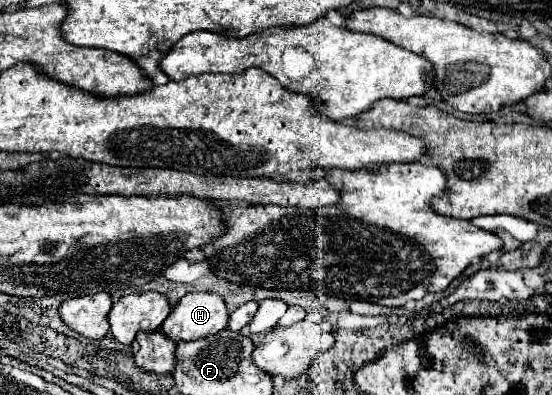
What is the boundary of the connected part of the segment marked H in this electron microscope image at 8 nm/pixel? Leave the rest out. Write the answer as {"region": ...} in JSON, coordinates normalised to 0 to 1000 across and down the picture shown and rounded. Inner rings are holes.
{"region":[[[380,739],[337,744],[293,820],[293,841],[315,866],[362,861],[409,835],[413,785],[402,749]]]}

